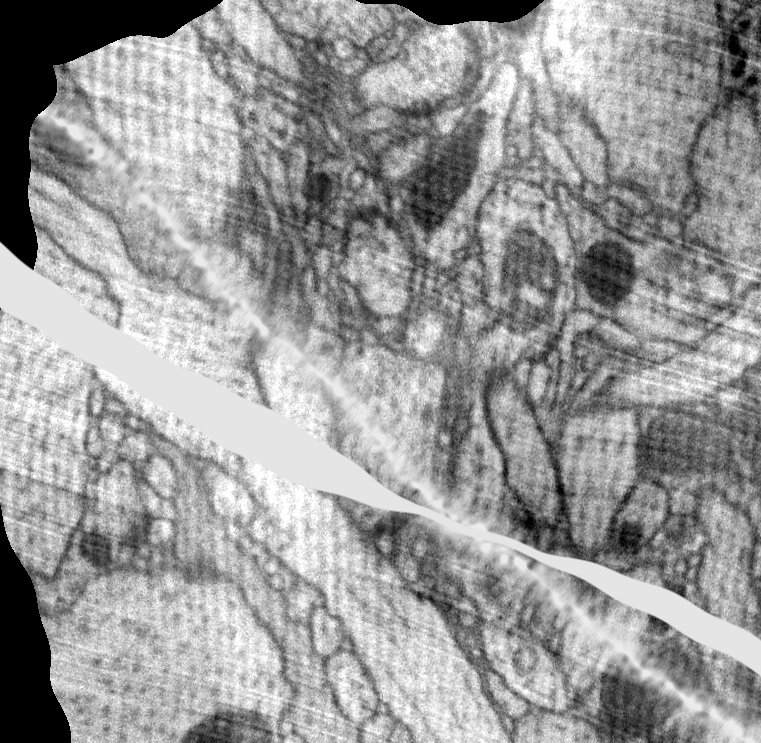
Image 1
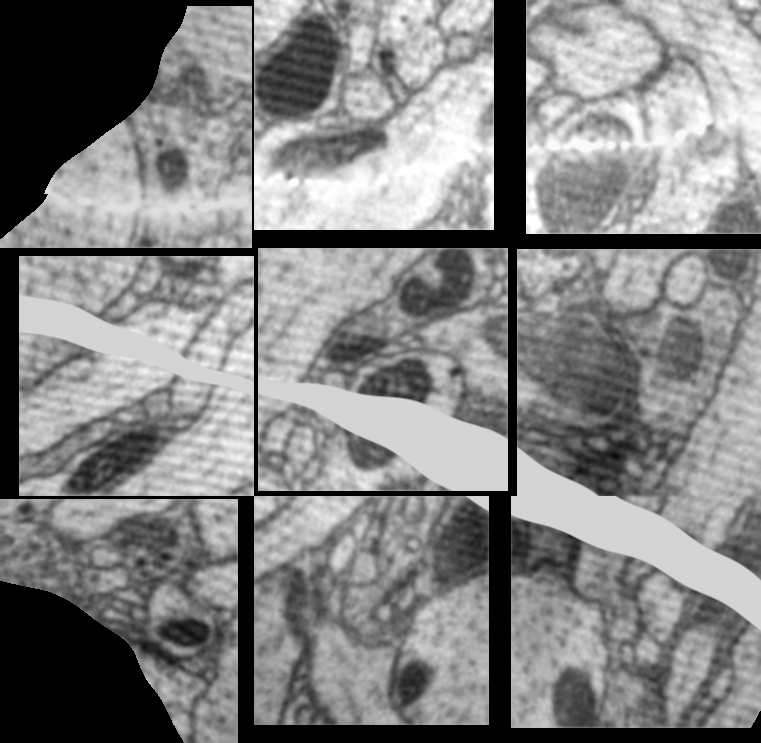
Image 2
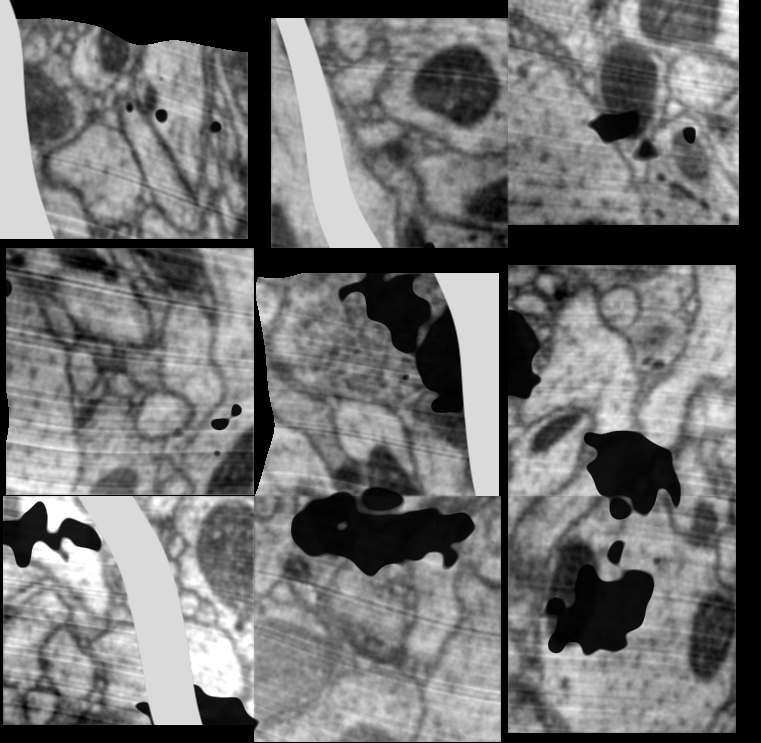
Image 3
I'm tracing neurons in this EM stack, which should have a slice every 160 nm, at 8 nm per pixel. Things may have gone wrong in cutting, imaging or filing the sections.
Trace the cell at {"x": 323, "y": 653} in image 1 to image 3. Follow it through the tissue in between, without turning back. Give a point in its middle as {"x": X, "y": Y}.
{"x": 698, "y": 82}

